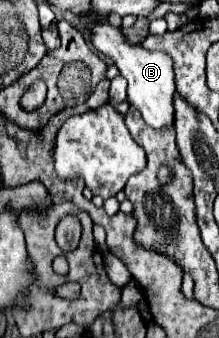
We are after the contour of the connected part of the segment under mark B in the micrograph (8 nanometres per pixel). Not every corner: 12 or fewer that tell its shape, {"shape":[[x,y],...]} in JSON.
{"shape":[[92,25],[90,41],[128,81],[128,103],[154,129],[172,125],[172,57]]}

